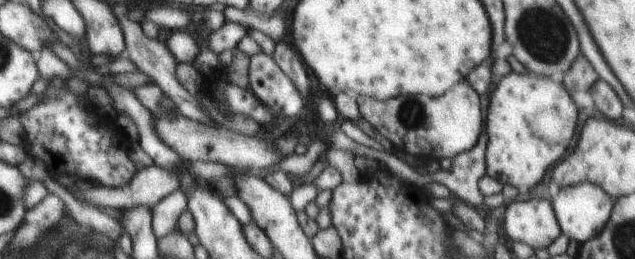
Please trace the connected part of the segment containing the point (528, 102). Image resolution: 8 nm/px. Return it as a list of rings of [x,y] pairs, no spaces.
[[[510,71],[495,83],[484,111],[483,132],[487,137],[484,160],[485,174],[501,185],[511,184],[518,192],[527,193],[546,176],[550,166],[564,156],[576,126],[576,106],[564,92],[561,81],[560,86],[556,82],[558,79],[550,76]]]

